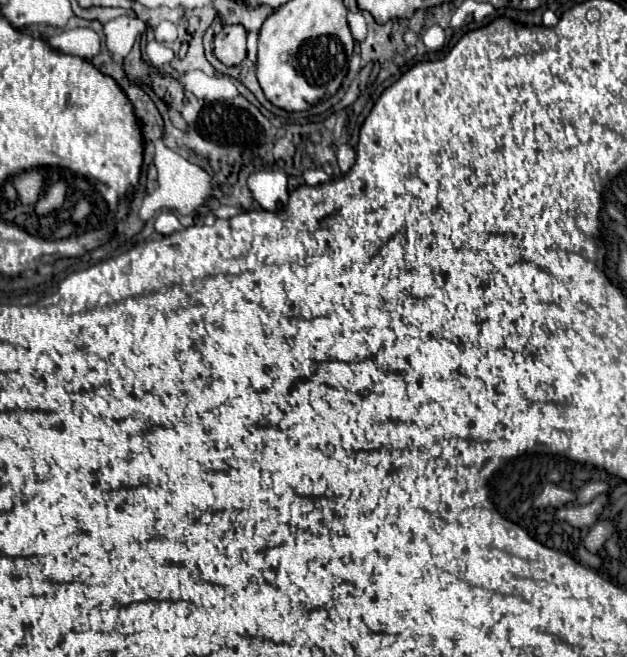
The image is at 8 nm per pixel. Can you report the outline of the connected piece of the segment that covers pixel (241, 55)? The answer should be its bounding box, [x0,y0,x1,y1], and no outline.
[216,26,246,66]

